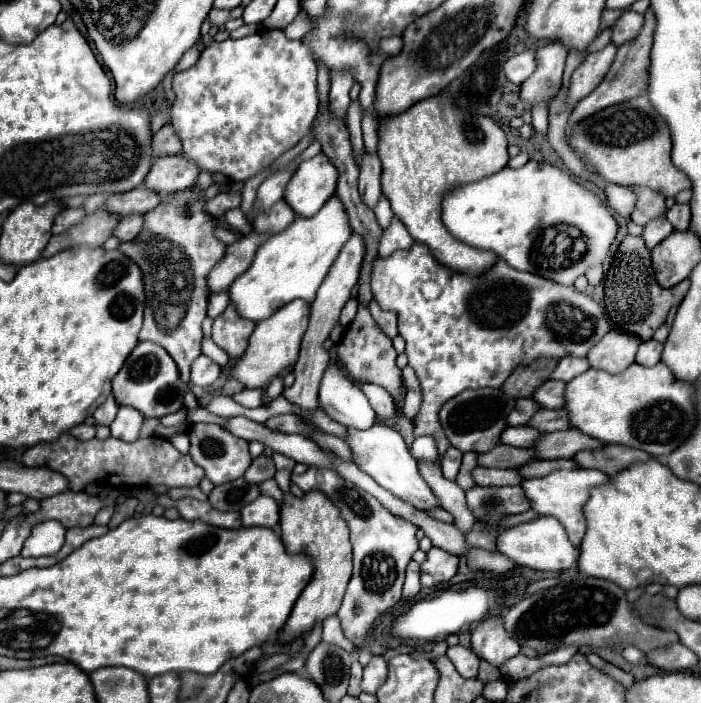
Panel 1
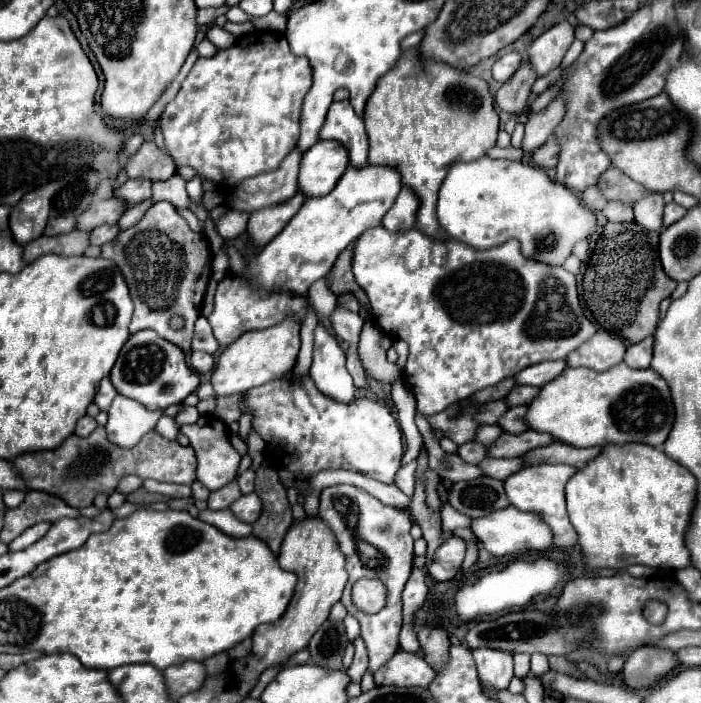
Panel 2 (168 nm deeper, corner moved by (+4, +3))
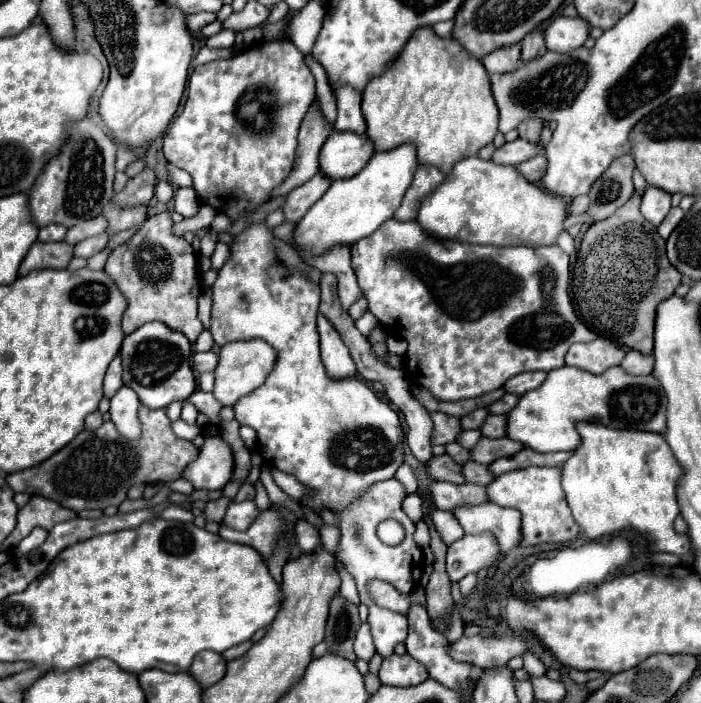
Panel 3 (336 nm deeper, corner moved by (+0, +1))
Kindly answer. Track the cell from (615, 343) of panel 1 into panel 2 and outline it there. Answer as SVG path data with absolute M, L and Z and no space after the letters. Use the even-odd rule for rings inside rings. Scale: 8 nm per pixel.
M601 330L593 338L589 338L585 344L581 344L575 352L571 352L567 356L567 364L605 372L617 366L619 362L623 362L625 350L627 350L627 344L621 338Z

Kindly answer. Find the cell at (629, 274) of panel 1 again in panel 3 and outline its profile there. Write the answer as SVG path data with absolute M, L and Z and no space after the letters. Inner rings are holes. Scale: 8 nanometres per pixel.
M643 190L635 192L613 216L591 224L583 234L571 270L571 296L583 322L603 338L639 350L653 352L653 326L657 302L669 298L681 282L681 274L665 254L665 240L639 212Z

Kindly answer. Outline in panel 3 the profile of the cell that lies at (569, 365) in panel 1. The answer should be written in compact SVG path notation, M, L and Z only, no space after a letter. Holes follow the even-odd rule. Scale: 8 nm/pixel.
M523 372L523 374L517 374L511 380L507 380L507 384L503 388L509 394L521 396L521 394L525 394L525 392L541 386L541 382L545 380L545 376L547 376L547 372Z

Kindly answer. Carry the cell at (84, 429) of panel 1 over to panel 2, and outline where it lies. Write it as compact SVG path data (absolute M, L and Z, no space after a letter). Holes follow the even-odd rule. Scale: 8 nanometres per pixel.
M83 416L79 422L77 422L77 428L75 428L75 434L77 436L89 436L93 430L95 430L95 426L97 426L97 422L95 422L95 418L91 418L91 416Z

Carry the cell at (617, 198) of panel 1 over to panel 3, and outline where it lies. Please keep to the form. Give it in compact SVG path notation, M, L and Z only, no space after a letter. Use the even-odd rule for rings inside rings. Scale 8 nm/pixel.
M577 196L577 198L573 198L571 204L569 204L569 214L571 214L571 216L583 214L583 212L587 210L587 206L589 206L589 196Z

